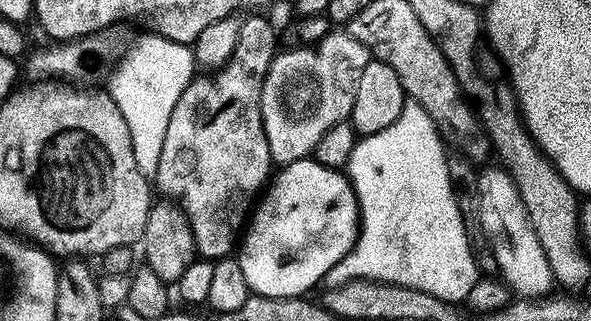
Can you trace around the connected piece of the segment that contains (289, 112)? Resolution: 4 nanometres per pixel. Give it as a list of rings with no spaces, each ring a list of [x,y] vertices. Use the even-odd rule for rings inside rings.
[[[329,31],[314,45],[288,47],[285,50],[285,53],[284,50],[277,52],[272,58],[260,88],[260,110],[266,143],[270,147],[273,162],[280,167],[292,161],[311,158],[314,147],[318,147],[318,139],[322,139],[322,135],[339,121],[351,118],[358,79],[362,79],[362,71],[366,71],[366,63],[370,60],[368,48],[346,31]]]

